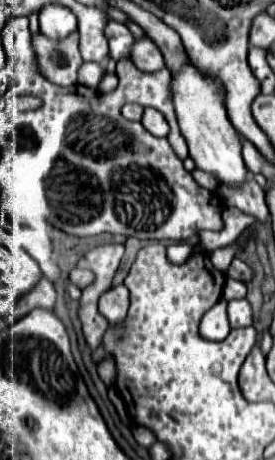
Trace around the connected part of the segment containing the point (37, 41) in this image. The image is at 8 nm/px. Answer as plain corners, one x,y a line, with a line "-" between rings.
78,32
62,42
52,42
38,34
32,38
32,46
38,56
40,72
58,86
72,86
78,82
78,70
82,66
82,56
78,52

